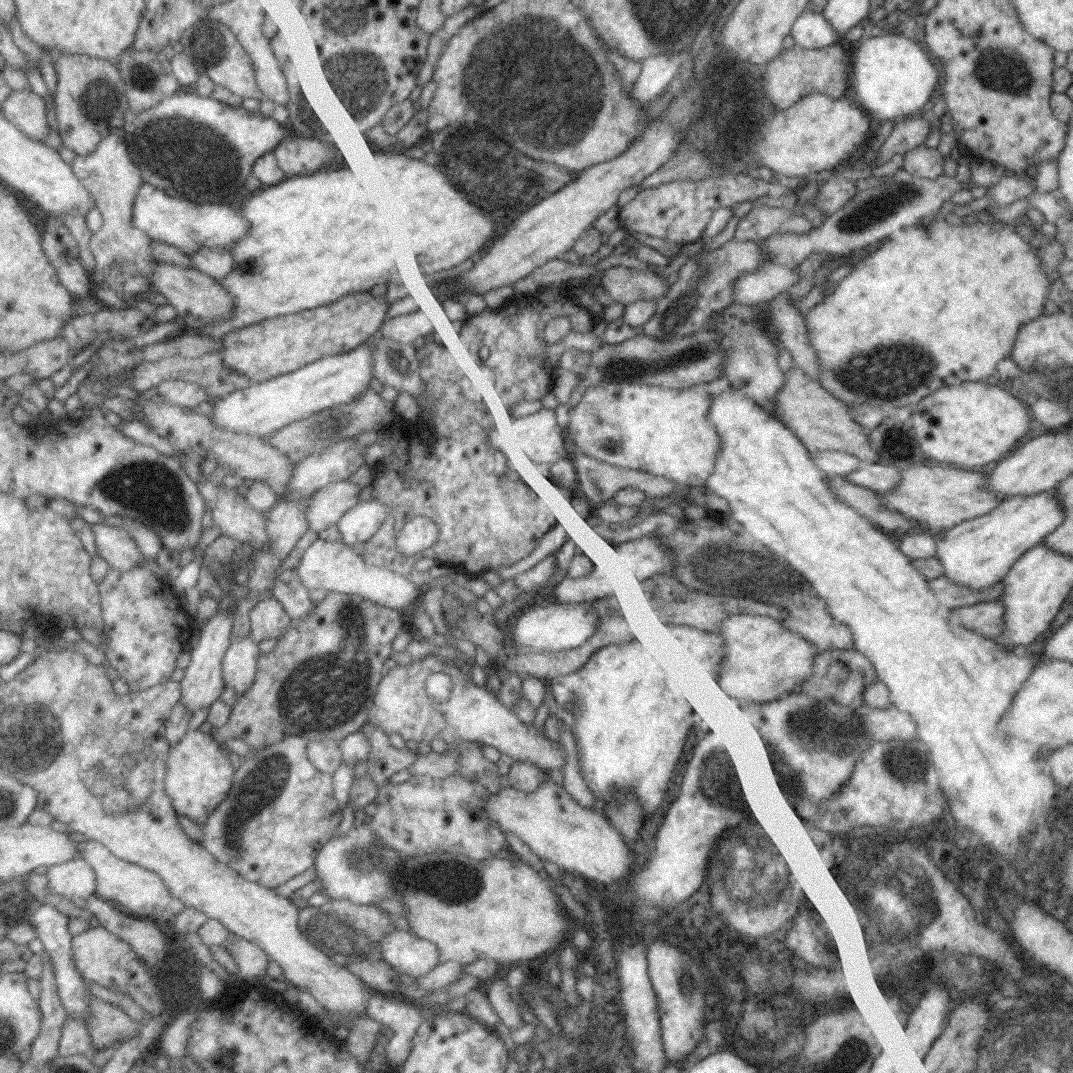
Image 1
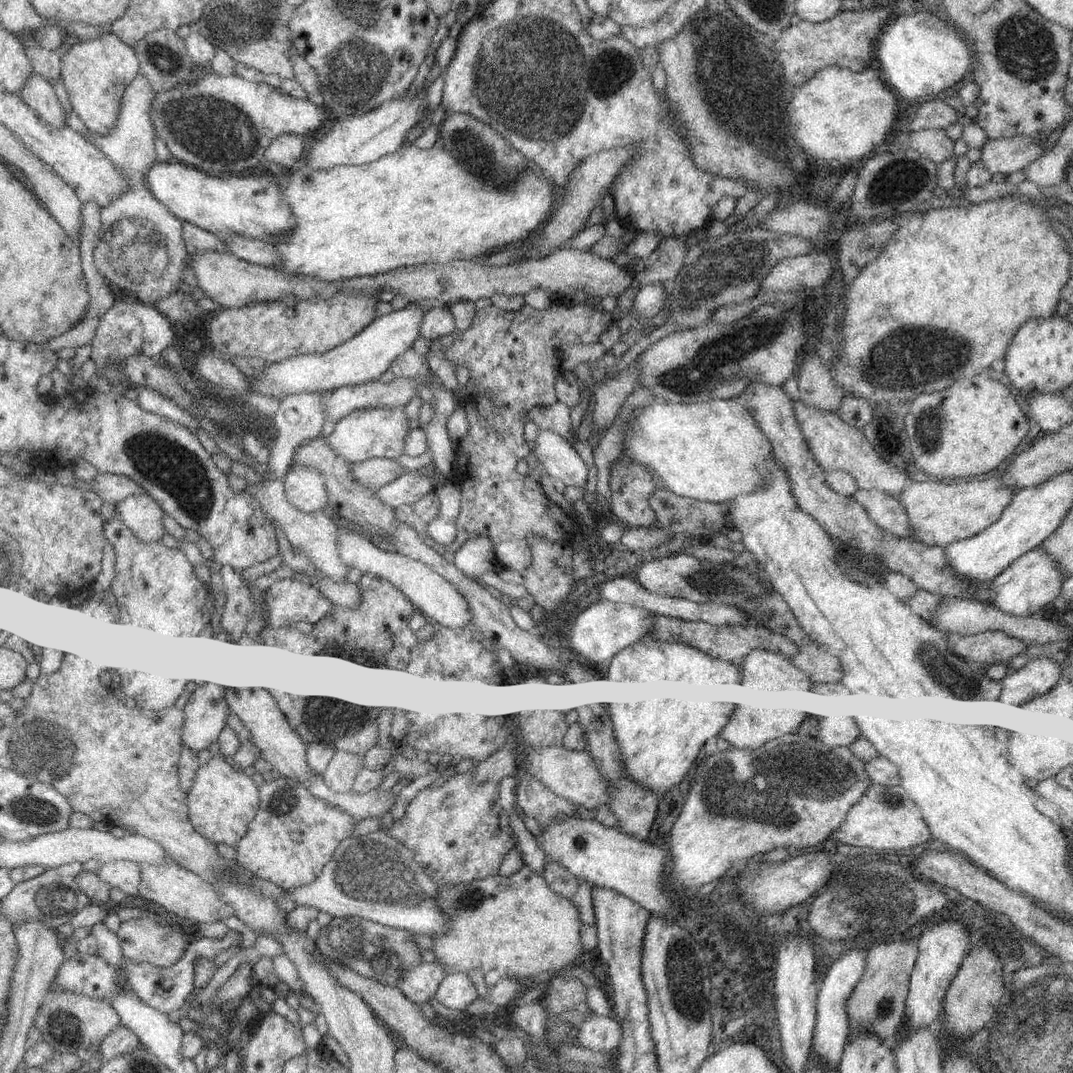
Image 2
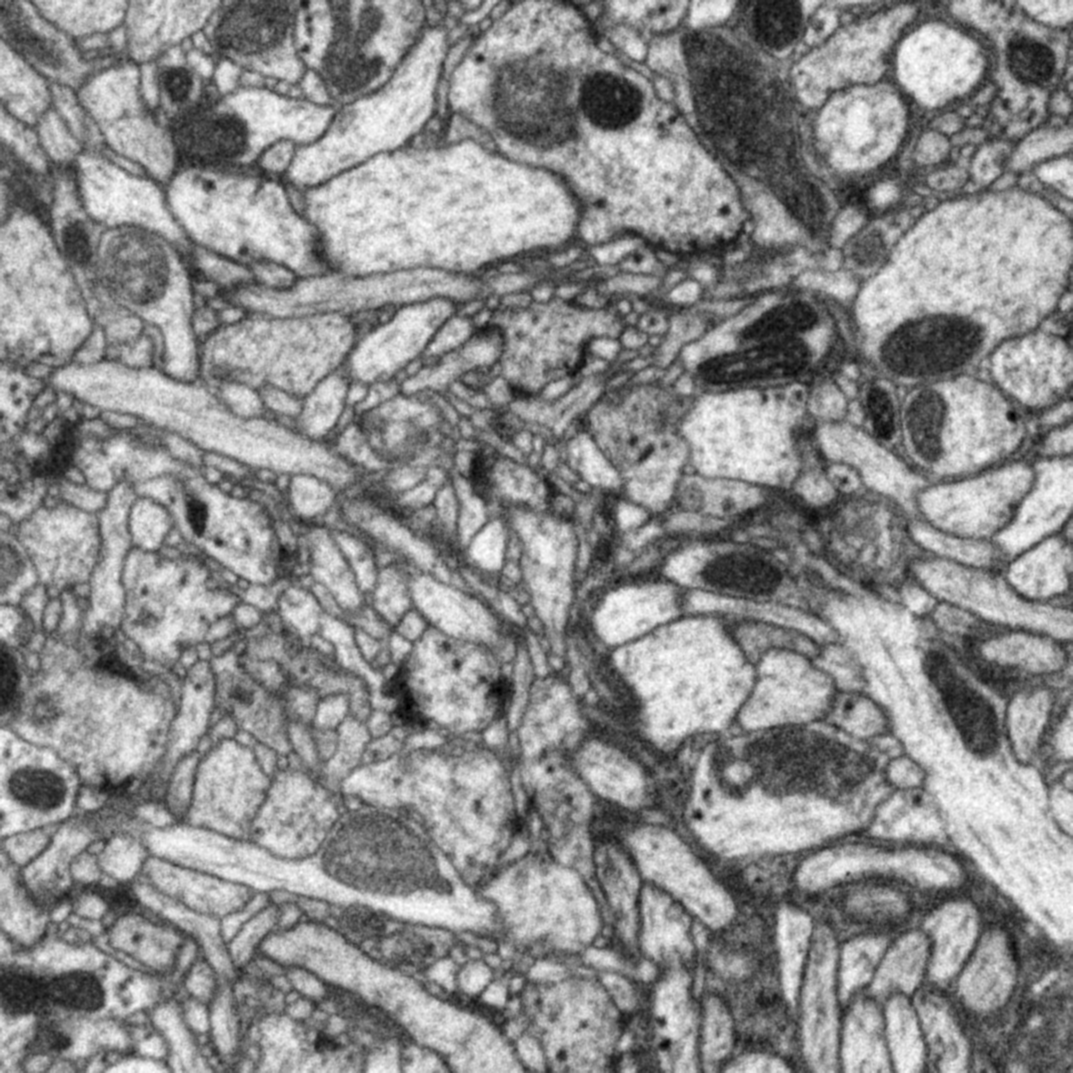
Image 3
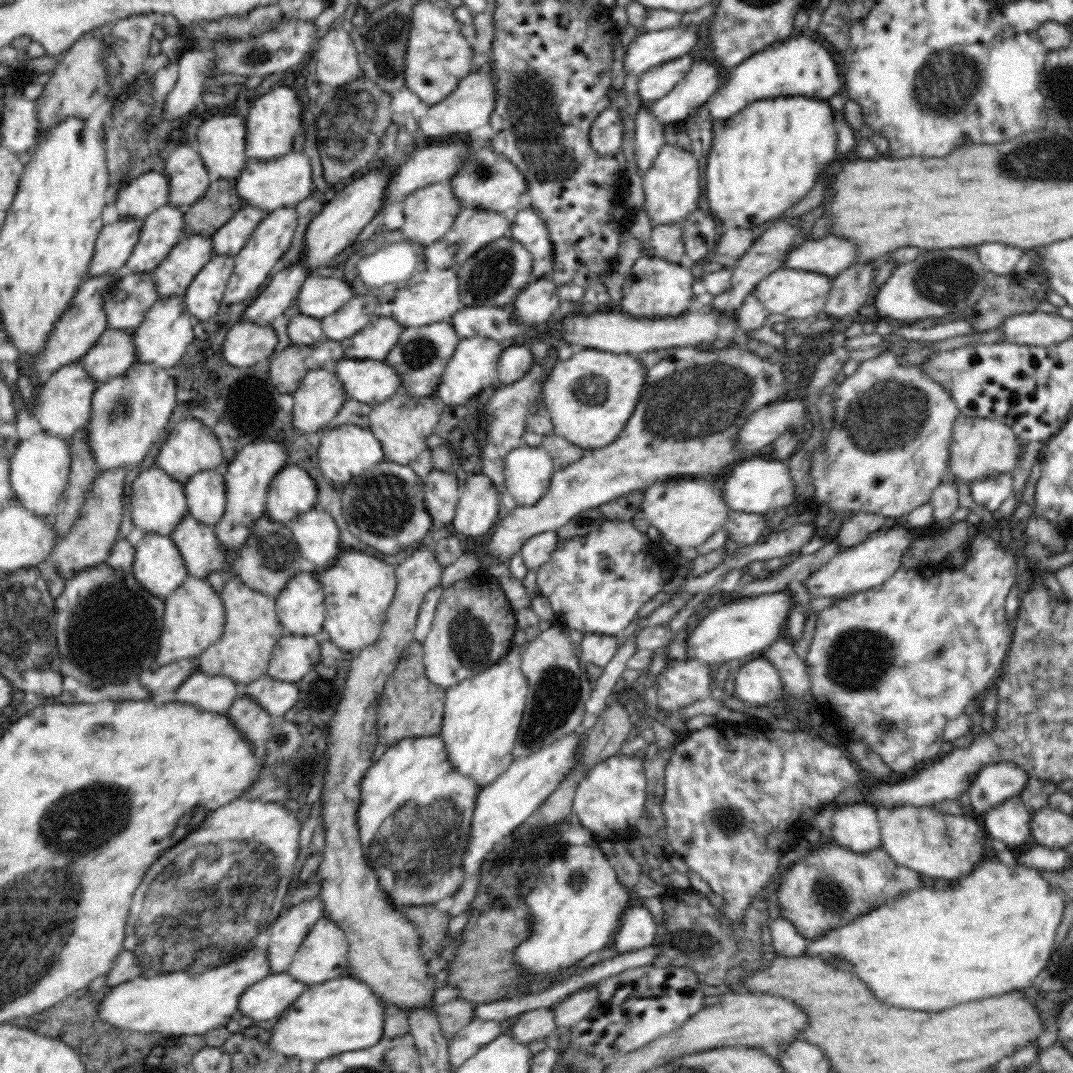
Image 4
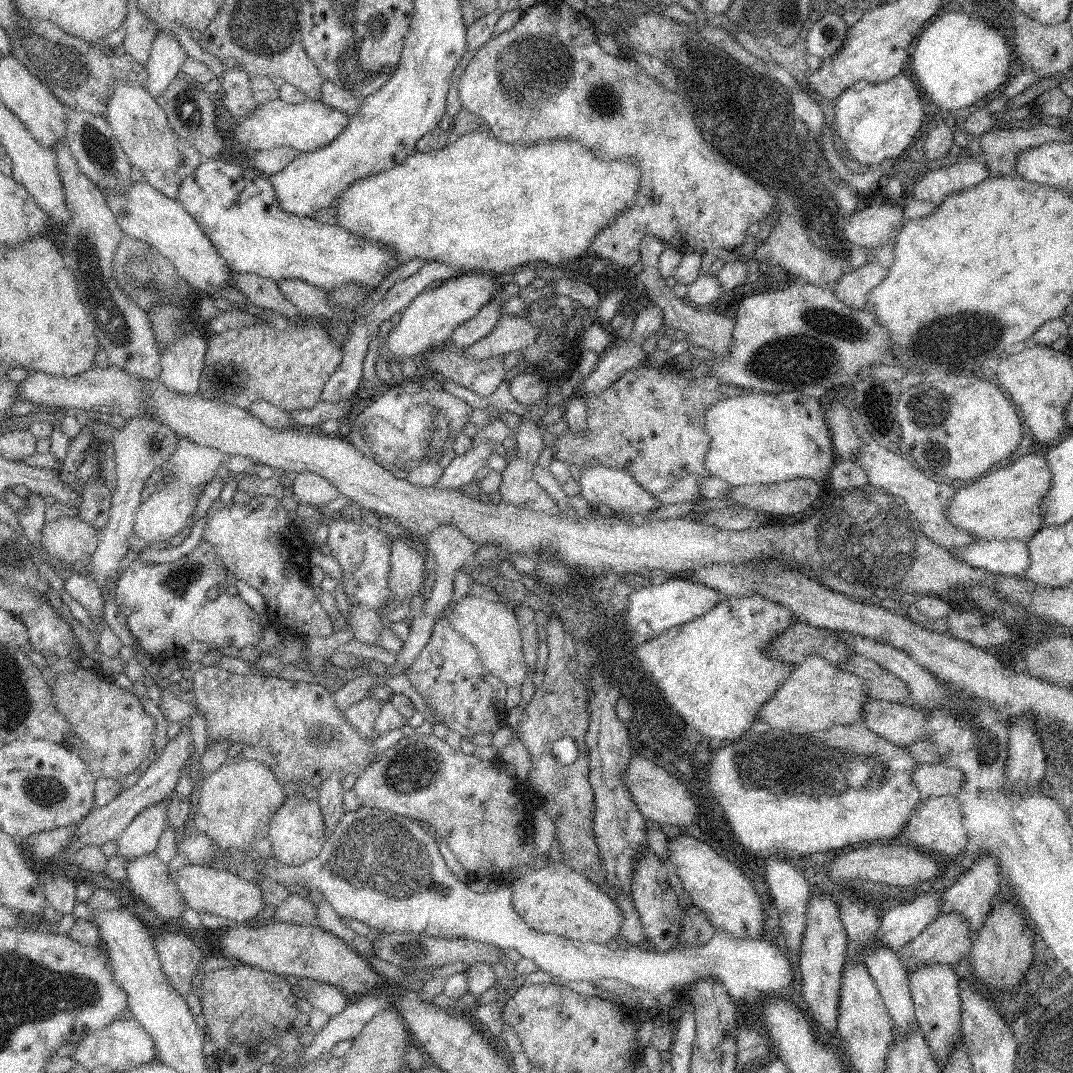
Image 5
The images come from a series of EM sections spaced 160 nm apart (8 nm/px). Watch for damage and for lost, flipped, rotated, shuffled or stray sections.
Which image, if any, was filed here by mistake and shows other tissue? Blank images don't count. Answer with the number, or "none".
4

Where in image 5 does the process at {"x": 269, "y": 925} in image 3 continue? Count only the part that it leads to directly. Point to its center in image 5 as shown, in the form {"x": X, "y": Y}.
{"x": 297, "y": 909}

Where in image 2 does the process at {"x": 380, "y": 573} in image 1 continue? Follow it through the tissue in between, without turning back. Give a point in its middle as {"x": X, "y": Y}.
{"x": 433, "y": 595}

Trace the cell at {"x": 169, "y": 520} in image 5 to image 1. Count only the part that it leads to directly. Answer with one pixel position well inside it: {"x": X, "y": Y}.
{"x": 120, "y": 550}

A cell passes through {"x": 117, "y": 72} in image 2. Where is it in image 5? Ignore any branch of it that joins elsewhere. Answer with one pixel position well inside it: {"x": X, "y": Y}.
{"x": 142, "y": 128}

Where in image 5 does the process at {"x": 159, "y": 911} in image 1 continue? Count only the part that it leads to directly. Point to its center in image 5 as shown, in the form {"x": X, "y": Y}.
{"x": 206, "y": 890}

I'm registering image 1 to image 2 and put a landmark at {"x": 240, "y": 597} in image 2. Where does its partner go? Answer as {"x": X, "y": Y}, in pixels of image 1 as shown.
{"x": 226, "y": 623}

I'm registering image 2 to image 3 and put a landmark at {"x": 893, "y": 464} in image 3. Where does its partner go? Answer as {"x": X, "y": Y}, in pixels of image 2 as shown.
{"x": 897, "y": 470}

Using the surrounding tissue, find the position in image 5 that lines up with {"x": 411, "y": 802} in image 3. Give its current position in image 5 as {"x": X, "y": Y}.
{"x": 411, "y": 802}

